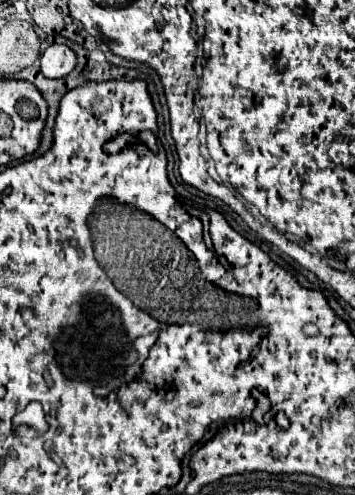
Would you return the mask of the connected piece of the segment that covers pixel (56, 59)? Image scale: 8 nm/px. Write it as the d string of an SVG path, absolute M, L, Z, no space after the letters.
M52 44L44 50L42 58L42 74L48 78L62 78L66 74L70 74L76 66L76 54L72 48L68 48L66 44Z

